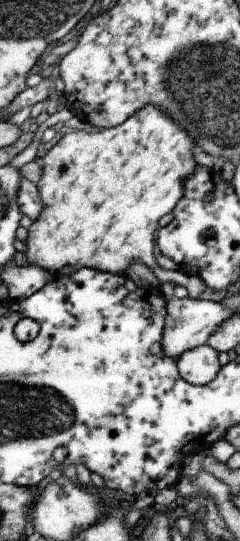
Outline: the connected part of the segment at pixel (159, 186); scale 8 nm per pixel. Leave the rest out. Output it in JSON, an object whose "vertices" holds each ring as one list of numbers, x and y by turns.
{"vertices":[[155,103,134,114,124,125,112,129,89,125,85,130,74,131,73,133,63,135,58,144,50,152,46,153,42,161,45,174,38,186,45,203,45,210,40,220,34,222,29,229,30,236,26,243,27,250,25,254,30,264,39,265,46,271,50,271,52,280,58,275,72,275,87,267,112,273,126,273,128,266,132,264,132,260,141,260,155,272,155,275,161,282,172,282,176,285,185,286,189,292,189,298,200,299,215,296,202,277,189,274,187,271,166,271,156,262,158,260,158,256,156,256,156,232,161,230,160,222,162,222,162,218,166,214,170,214,170,212,174,213,180,202,183,201,183,197,187,194,187,183,192,179,192,176,195,176,200,166,198,165,198,160,196,160,197,152,202,152,197,139,180,122,177,122,170,113,164,111]]}

